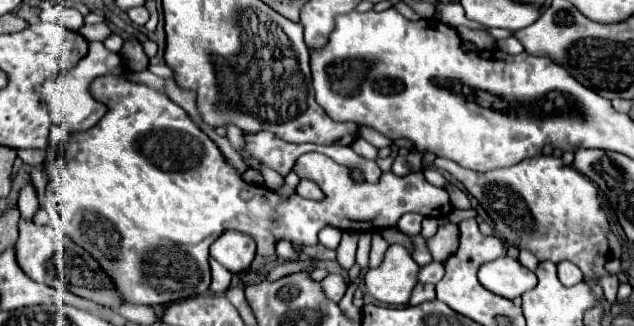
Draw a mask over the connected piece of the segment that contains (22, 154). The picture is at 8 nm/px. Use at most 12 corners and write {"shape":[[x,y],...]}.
{"shape":[[20,149],[18,157],[30,167],[44,161],[42,149]]}

